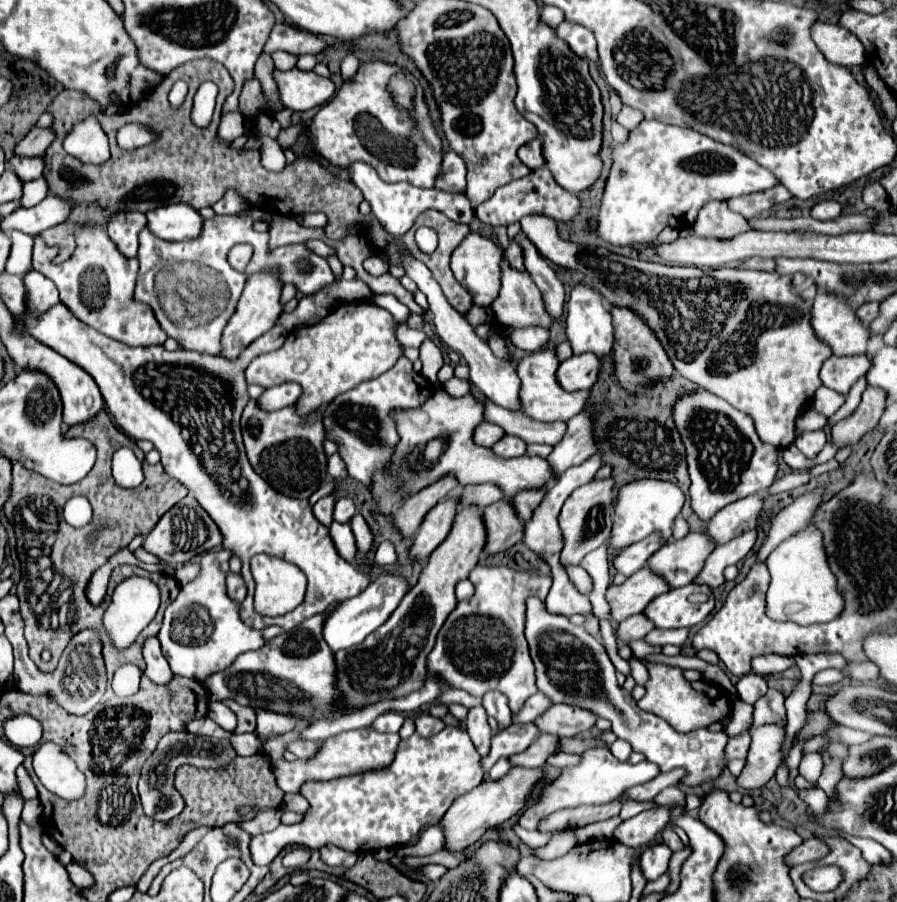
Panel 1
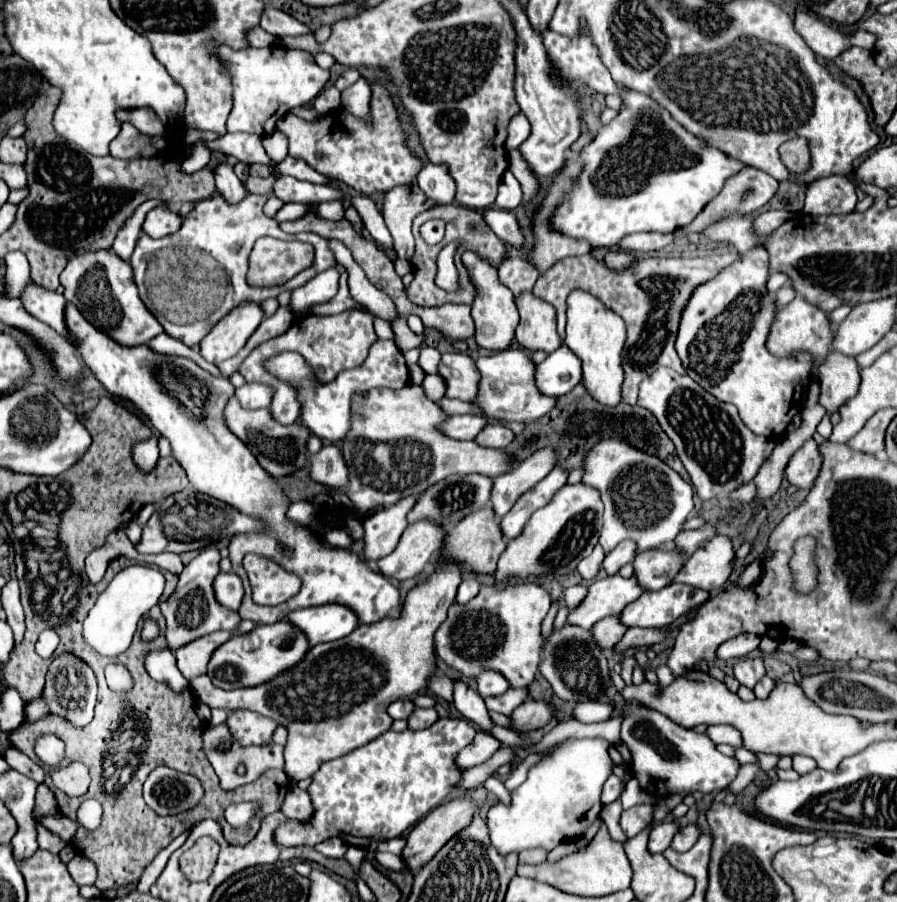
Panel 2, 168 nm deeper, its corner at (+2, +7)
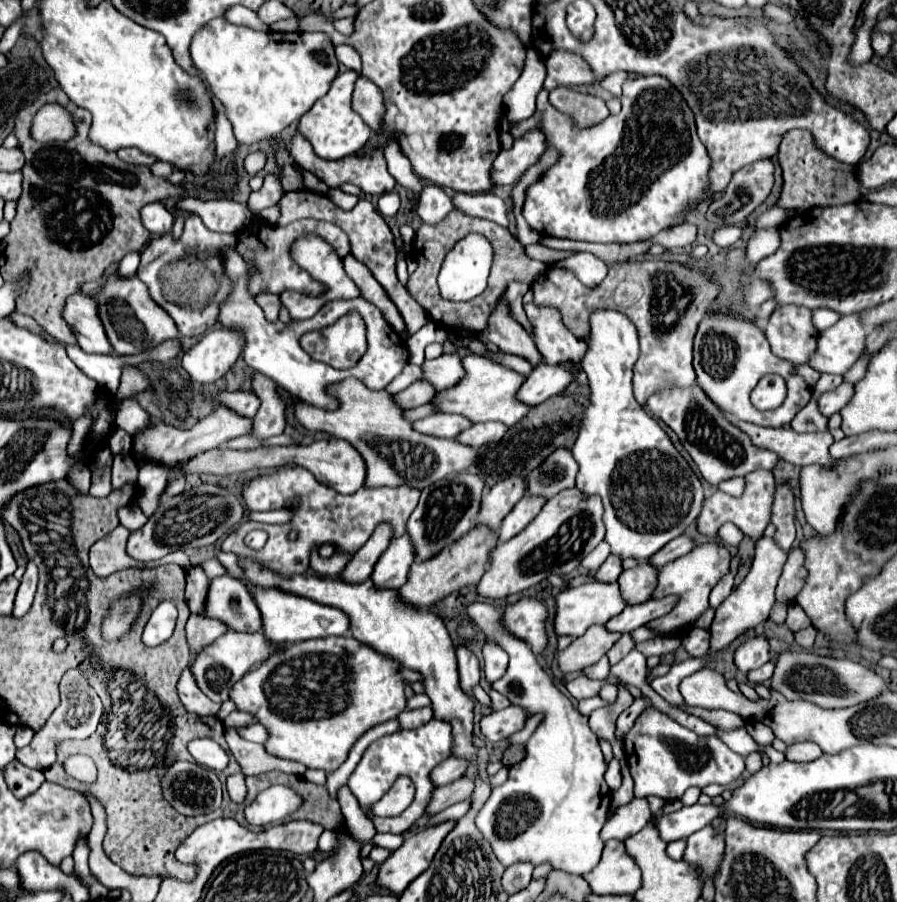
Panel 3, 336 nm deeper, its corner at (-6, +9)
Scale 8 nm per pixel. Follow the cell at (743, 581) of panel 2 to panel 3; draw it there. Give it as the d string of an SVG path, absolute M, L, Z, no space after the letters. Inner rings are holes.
M662 597L662 599L648 599L638 605L628 605L618 617L612 617L606 623L606 629L618 631L618 633L630 633L642 625L648 625L650 621L670 613L678 603L678 597Z

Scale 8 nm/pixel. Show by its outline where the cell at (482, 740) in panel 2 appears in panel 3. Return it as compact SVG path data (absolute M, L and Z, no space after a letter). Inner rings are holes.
M448 757L446 761L442 761L434 771L432 771L432 781L434 785L446 785L452 783L456 779L462 777L462 773L466 773L470 767L470 761L464 757Z

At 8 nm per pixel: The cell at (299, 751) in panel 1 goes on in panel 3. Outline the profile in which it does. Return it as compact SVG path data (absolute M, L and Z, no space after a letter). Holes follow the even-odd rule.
M234 709L226 719L224 719L224 725L230 727L230 729L240 729L240 727L248 727L256 723L256 717L252 713L246 713L246 711L240 711L240 709Z

